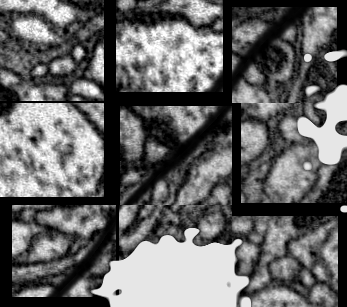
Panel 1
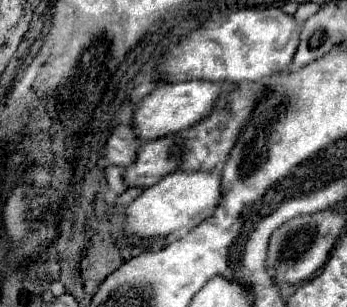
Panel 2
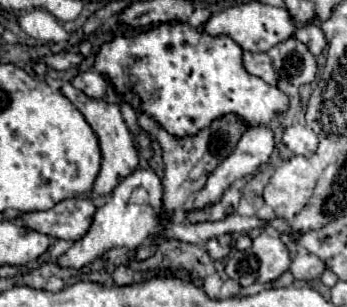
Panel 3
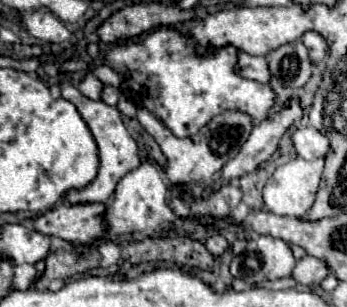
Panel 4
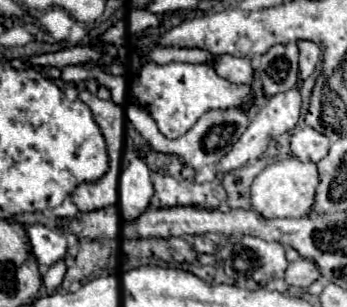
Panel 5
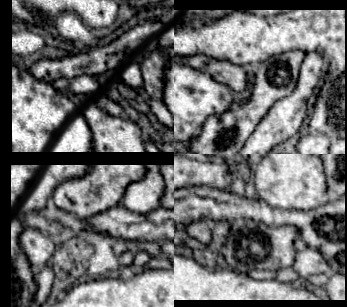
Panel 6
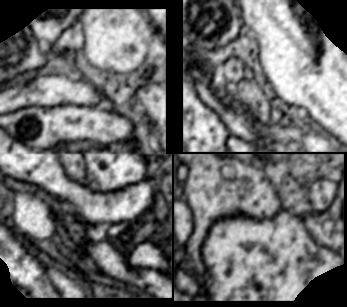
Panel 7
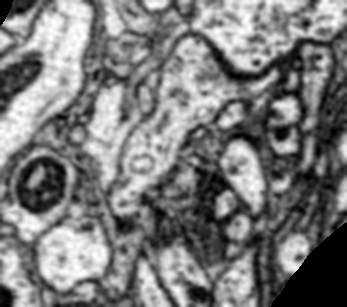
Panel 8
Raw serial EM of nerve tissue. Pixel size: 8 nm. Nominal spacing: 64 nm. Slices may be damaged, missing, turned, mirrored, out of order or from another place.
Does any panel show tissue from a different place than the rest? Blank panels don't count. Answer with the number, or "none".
2

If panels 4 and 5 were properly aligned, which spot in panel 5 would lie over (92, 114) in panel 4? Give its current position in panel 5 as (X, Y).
(105, 114)

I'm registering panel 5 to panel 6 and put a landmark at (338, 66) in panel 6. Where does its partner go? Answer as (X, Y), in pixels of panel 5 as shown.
(337, 60)

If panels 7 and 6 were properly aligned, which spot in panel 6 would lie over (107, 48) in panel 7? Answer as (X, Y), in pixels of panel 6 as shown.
(290, 166)

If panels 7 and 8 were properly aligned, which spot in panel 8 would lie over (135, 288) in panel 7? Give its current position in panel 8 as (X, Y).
(320, 131)

